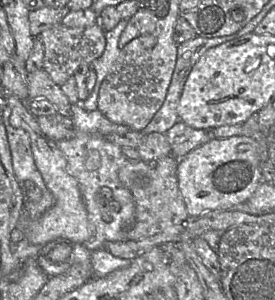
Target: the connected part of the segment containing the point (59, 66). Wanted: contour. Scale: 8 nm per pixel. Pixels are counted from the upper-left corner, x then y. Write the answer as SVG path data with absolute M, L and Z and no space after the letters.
M99 22L85 27L67 27L58 23L43 31L38 39L44 45L43 69L53 82L61 86L81 65L90 65L105 49L105 30Z

